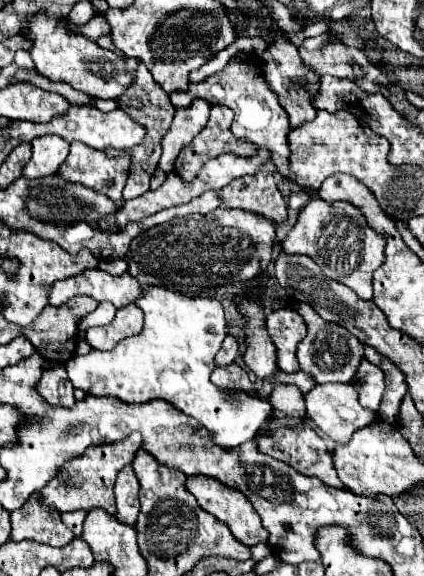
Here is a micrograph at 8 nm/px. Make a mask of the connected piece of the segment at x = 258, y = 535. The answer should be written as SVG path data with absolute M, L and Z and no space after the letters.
M203 475L187 477L187 483L185 483L185 485L187 485L187 489L195 495L197 503L199 503L207 513L211 513L215 519L219 519L221 523L225 523L225 525L231 529L233 537L235 537L237 541L241 541L243 545L251 547L251 545L255 545L255 543L263 543L263 541L269 539L269 533L267 533L267 529L263 529L263 525L261 525L261 521L259 521L259 515L255 513L251 501L247 501L247 497L245 497L239 489L233 489L233 487L229 487L229 485L223 485L221 481L215 481L213 477L203 477Z

